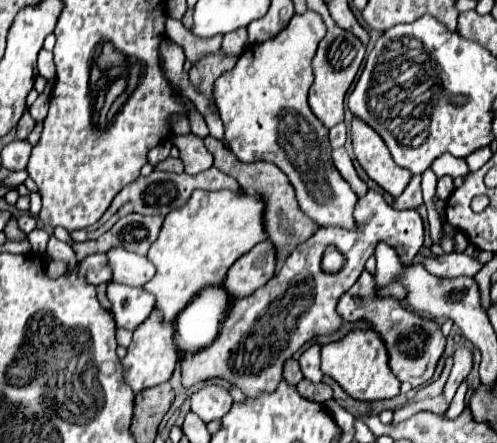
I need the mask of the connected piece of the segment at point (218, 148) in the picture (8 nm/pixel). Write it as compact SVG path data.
M206 137L204 139L206 149L212 153L214 157L214 167L220 169L222 173L234 177L242 189L246 189L248 193L256 193L262 195L266 201L266 213L264 213L264 223L266 223L266 231L268 231L268 239L276 245L278 251L278 267L286 261L286 257L300 245L304 243L308 237L312 237L318 229L318 223L314 223L308 215L302 213L302 209L298 207L294 189L290 185L290 181L286 179L286 175L274 167L272 163L266 161L256 161L256 163L242 163L236 159L236 155L232 151L228 151L220 141L216 141L214 137Z

